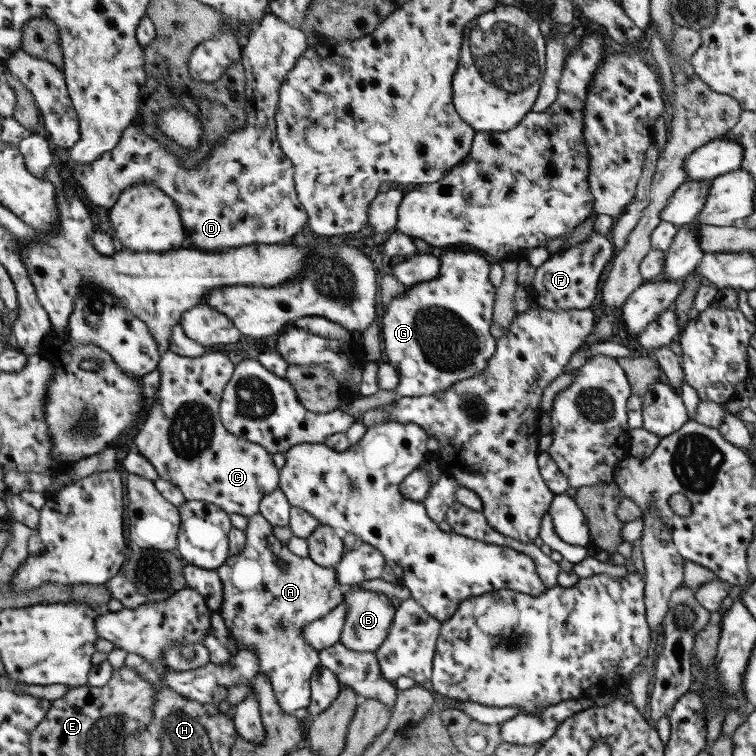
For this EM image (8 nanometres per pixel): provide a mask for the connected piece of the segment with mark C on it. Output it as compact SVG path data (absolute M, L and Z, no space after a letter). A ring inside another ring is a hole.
M171 350L166 351L157 366L160 377L157 394L151 399L143 425L134 437L134 444L138 452L154 465L160 477L182 491L185 500L209 502L227 513L249 517L259 512L259 504L264 496L279 488L280 468L276 468L273 455L263 446L234 436L221 423L220 401L234 369L235 365L224 352L206 352L192 358L180 356Z

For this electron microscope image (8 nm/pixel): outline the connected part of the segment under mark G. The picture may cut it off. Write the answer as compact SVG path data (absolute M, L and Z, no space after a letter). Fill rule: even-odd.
M442 252L441 267L433 281L421 282L399 294L386 308L380 324L383 360L397 370L399 384L394 389L397 398L421 397L444 392L449 386L480 374L496 350L491 323L497 288L488 278L491 264L474 252Z

